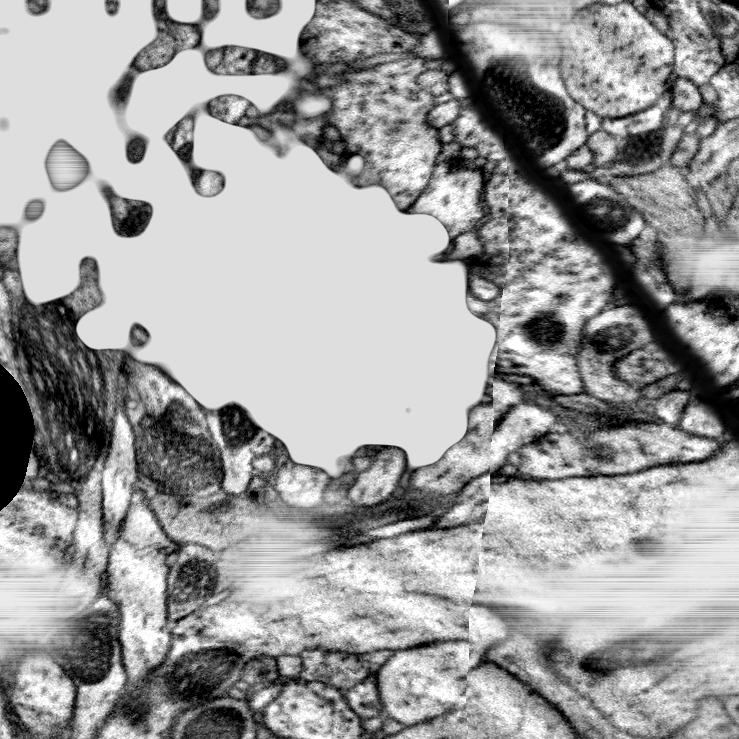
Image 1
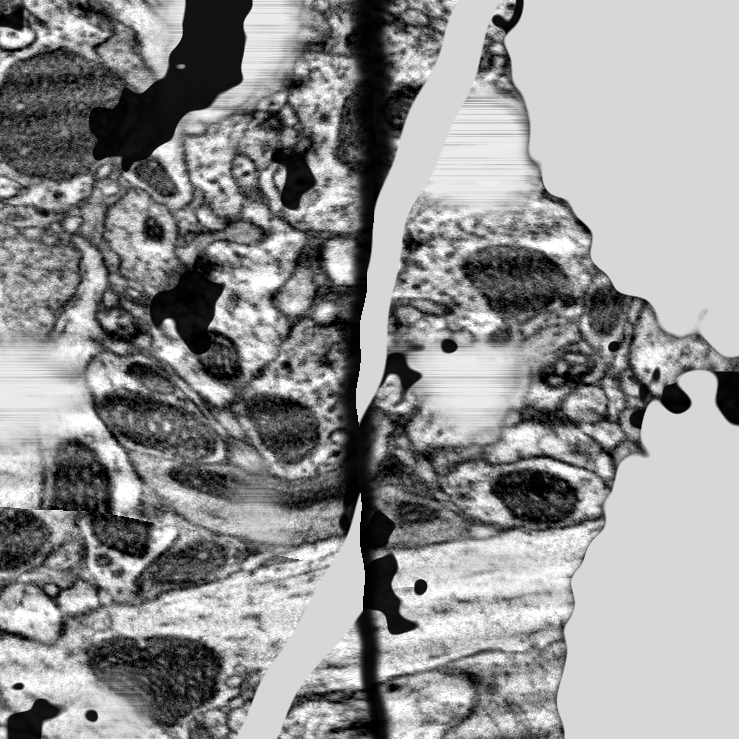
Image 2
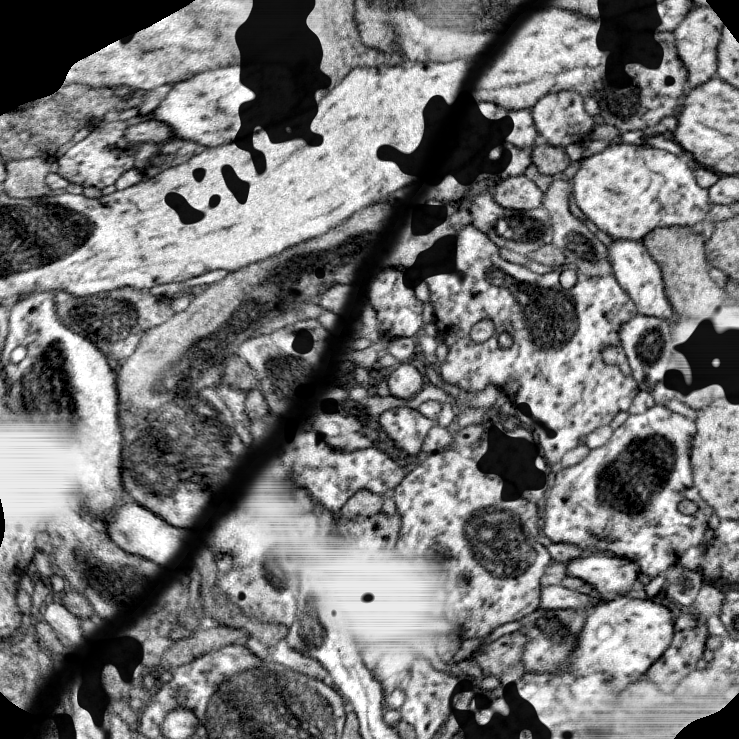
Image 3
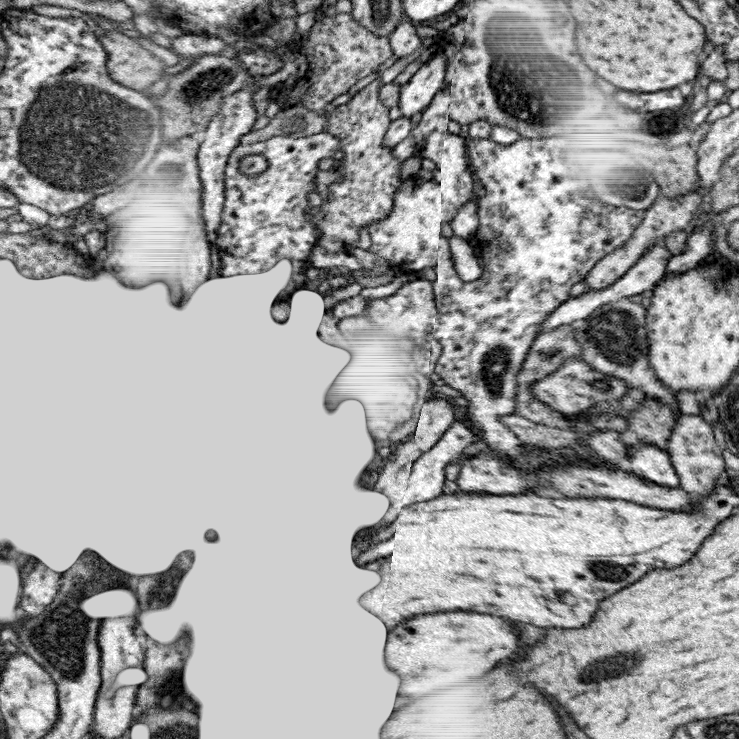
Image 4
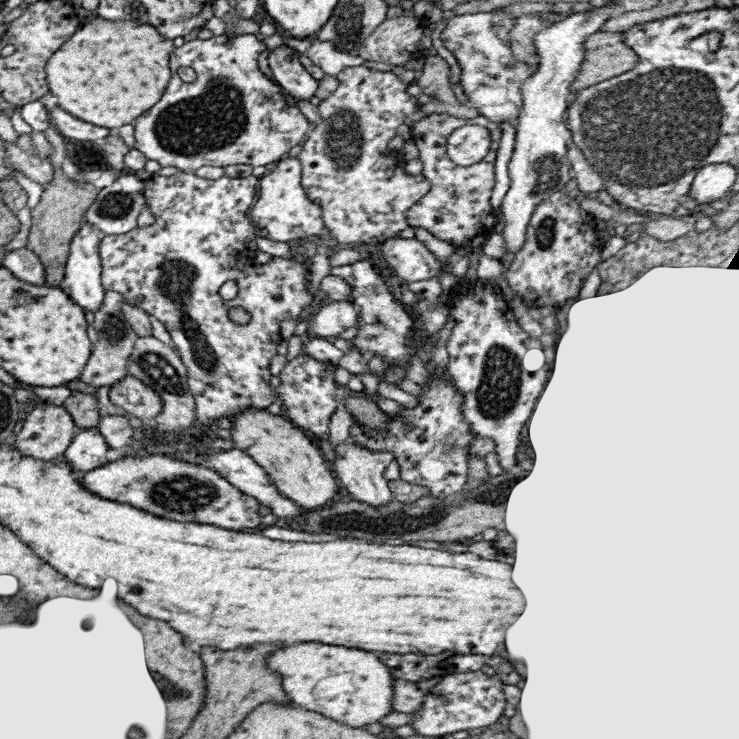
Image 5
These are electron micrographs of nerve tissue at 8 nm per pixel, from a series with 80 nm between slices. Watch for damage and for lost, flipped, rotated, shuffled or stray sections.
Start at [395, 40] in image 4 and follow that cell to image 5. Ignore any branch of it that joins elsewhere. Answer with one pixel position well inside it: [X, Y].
[324, 55]

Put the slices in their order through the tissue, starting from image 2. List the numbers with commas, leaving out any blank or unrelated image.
2, 3, 5, 1, 4

